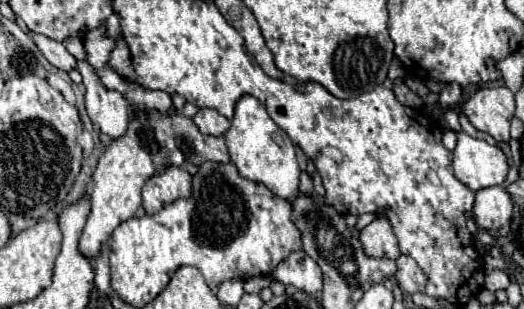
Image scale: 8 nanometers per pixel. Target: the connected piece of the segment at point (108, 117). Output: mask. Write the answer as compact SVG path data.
M78 61L78 71L82 73L84 87L86 87L86 111L94 125L110 139L124 135L128 125L128 99L120 91L104 89L100 85L100 77L92 73L92 65Z

